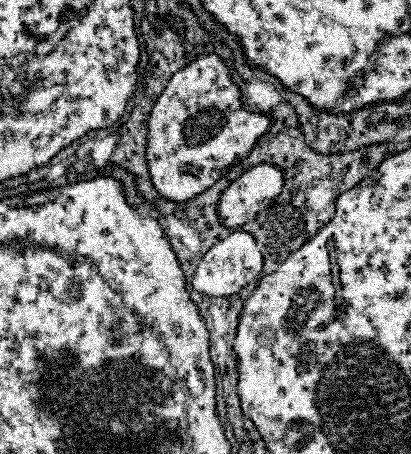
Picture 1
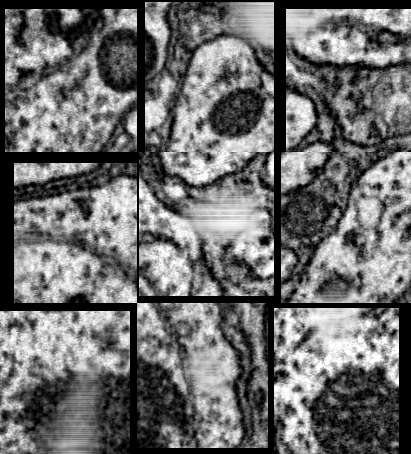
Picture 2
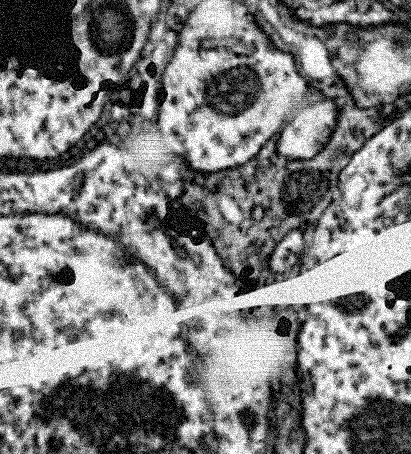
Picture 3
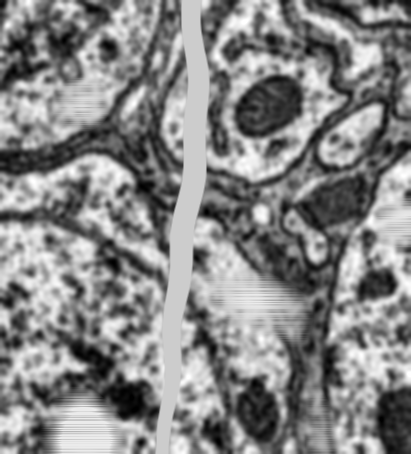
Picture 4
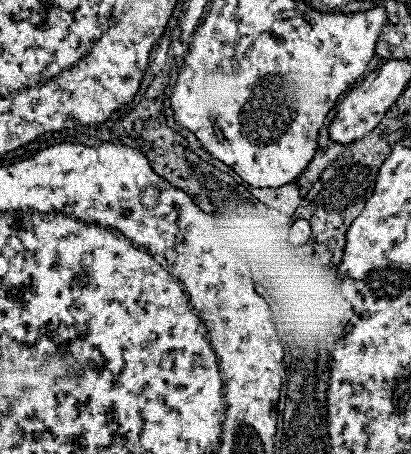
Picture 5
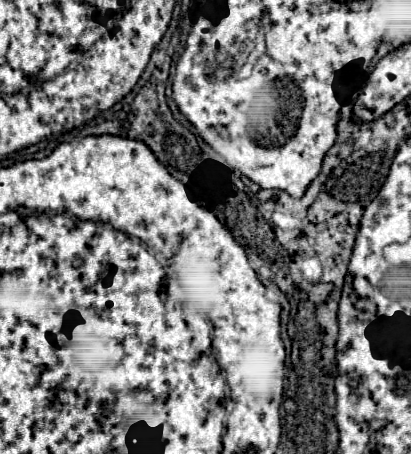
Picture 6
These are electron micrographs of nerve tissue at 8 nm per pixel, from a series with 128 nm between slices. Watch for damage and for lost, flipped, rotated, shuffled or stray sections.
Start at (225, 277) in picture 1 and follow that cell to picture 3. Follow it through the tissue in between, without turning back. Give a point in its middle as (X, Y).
(286, 256)

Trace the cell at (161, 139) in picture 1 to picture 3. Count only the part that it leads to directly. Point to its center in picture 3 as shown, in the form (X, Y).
(231, 87)

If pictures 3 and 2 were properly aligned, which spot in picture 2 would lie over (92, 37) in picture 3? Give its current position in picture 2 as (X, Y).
(105, 69)

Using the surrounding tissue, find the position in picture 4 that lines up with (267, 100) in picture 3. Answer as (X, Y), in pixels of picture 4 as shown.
(290, 118)

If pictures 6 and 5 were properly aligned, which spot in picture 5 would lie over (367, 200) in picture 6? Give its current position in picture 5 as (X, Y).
(367, 200)

